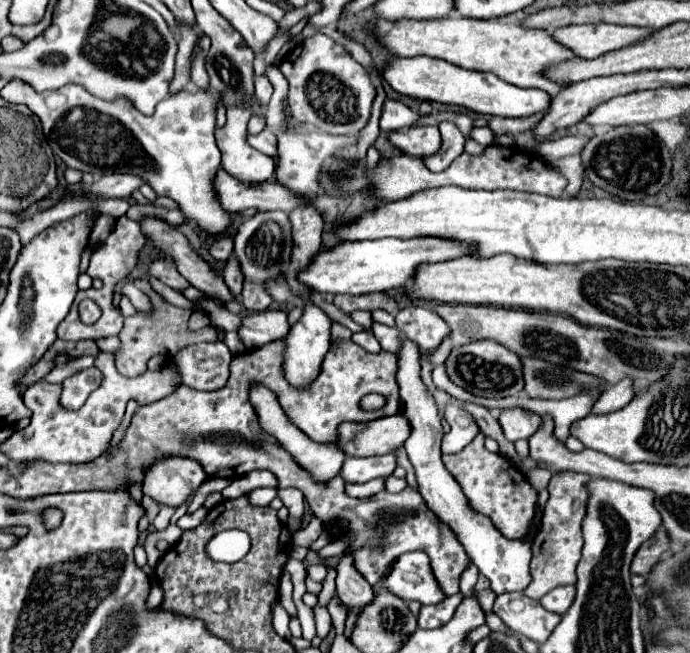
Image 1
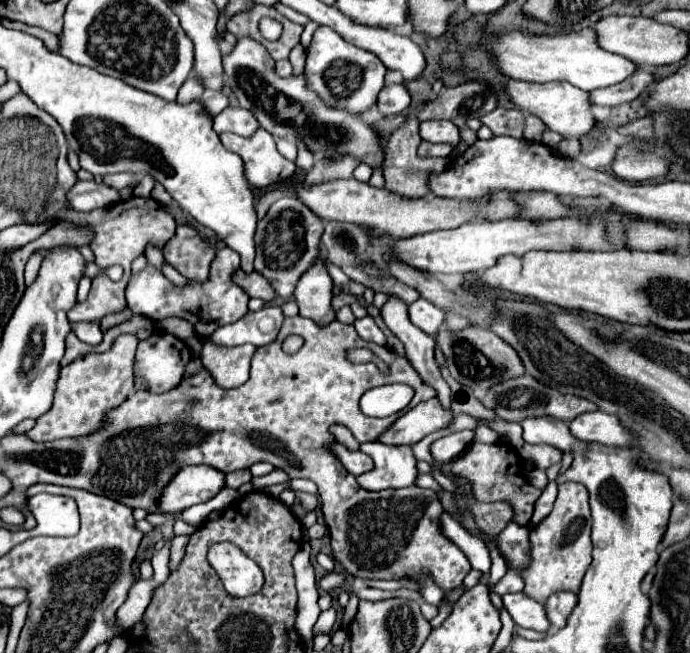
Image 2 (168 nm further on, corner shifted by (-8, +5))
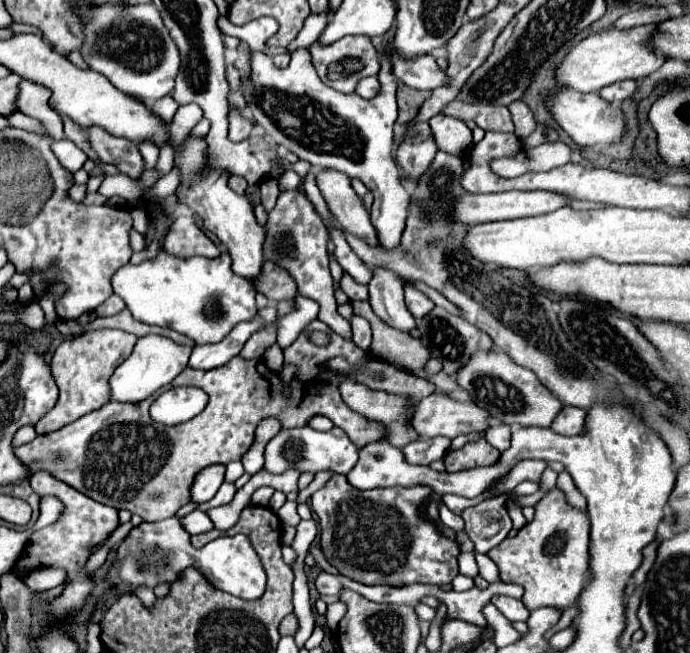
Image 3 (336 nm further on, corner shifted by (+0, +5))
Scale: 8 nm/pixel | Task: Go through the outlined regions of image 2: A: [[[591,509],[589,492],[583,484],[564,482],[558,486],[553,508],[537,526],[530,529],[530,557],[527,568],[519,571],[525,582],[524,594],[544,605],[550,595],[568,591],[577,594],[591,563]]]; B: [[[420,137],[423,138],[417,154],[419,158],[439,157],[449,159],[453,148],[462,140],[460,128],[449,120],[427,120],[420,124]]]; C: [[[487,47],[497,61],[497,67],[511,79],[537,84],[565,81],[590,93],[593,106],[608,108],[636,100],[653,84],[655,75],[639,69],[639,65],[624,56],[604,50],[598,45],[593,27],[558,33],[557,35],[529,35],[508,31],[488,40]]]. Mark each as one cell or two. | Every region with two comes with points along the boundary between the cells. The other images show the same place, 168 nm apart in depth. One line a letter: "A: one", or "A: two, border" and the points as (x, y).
A: one
B: two, border (423, 141), (427, 140), (434, 143), (446, 142), (453, 147)
C: two, border (638, 69), (621, 81), (589, 92)

